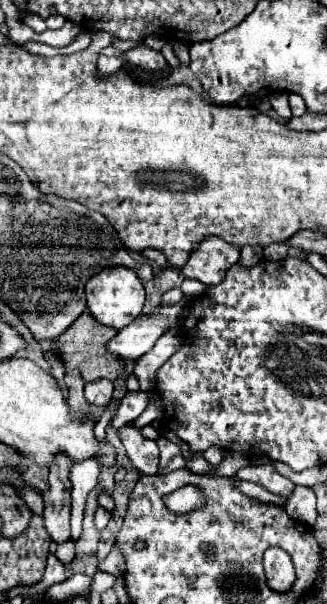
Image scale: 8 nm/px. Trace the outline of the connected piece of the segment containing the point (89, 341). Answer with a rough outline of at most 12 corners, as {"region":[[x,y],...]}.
{"region":[[84,311],[58,337],[66,369],[84,381],[118,379],[106,349],[118,331]]}

